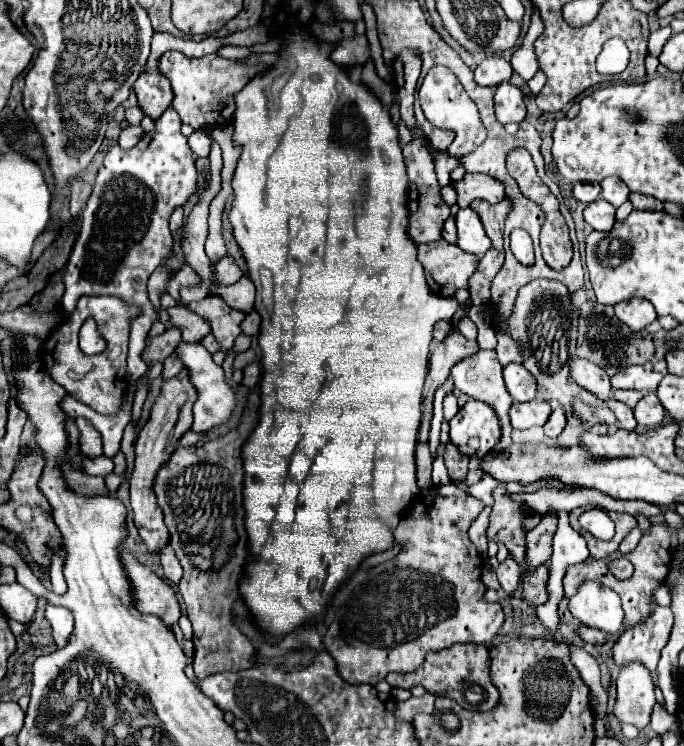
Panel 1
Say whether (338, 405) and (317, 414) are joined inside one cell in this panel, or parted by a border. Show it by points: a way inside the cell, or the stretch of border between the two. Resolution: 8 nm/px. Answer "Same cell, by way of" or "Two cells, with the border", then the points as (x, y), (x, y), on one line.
Same cell, by way of (328, 411)

